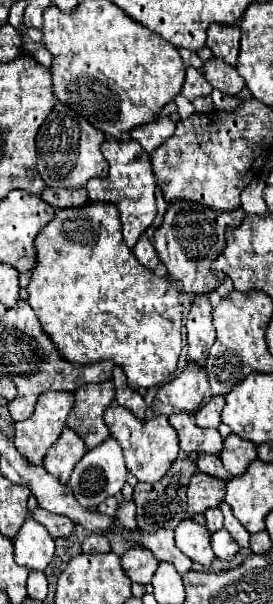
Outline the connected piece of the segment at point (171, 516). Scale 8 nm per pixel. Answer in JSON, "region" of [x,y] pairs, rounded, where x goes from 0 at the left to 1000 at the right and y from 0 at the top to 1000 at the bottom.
{"region":[[[692,757],[685,760],[648,760],[634,767],[634,773],[619,776],[619,783],[590,796],[575,796],[560,803],[502,800],[495,820],[487,820],[487,829],[502,836],[502,873],[524,876],[531,882],[560,882],[575,876],[641,876],[685,856],[678,810],[685,810],[692,793],[714,780],[722,780],[714,763],[700,763]]]}

